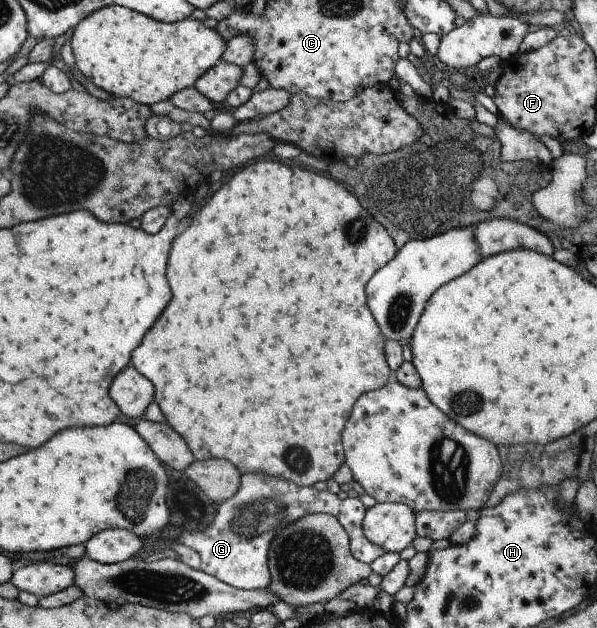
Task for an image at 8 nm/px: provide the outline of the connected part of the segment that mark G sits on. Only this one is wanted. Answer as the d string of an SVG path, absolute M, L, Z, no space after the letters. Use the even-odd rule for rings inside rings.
M245 473L240 474L239 492L217 503L216 514L209 527L204 532L181 534L175 543L195 550L200 556L202 571L223 584L241 590L265 589L270 583L266 551L271 539L277 536L281 528L306 514L325 513L334 516L345 529L351 554L358 561L369 564L379 558L385 553L384 550L369 542L362 531L365 511L359 497L340 500L336 494L317 491L312 486L297 486L284 478Z

